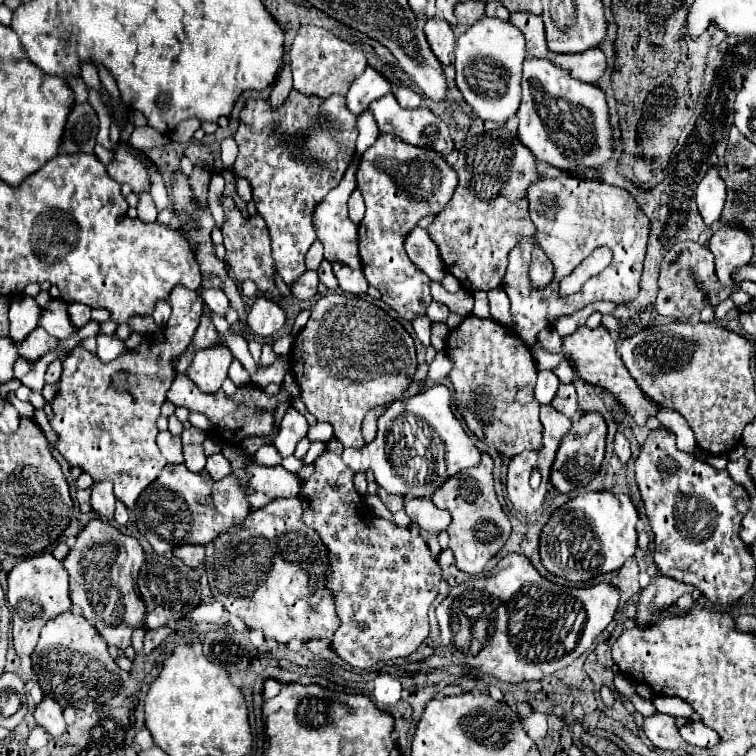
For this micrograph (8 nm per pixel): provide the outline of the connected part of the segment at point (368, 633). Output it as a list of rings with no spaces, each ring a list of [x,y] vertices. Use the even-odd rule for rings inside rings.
[[[326,452],[316,462],[316,472],[302,486],[300,500],[304,508],[304,524],[318,530],[322,542],[330,550],[332,574],[328,578],[330,590],[334,592],[336,612],[342,620],[342,626],[332,638],[334,652],[352,664],[354,668],[370,668],[380,660],[394,660],[410,656],[418,646],[428,638],[428,608],[438,594],[440,584],[440,566],[430,556],[428,544],[414,530],[404,530],[394,526],[384,518],[376,518],[362,502],[362,496],[354,490],[354,474],[342,462],[340,456]],[[358,600],[368,600],[368,606],[358,604]]]

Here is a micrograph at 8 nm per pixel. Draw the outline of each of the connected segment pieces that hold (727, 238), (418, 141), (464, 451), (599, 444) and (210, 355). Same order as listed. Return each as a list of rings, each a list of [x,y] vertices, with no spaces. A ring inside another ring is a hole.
[[[716,228],[708,248],[716,256],[716,276],[718,282],[724,288],[730,288],[732,292],[738,290],[738,282],[734,282],[732,272],[748,266],[752,256],[752,242],[750,236],[742,230],[722,230]]]
[[[386,94],[382,96],[380,100],[374,100],[370,104],[370,110],[374,112],[374,118],[378,122],[378,128],[380,132],[388,132],[388,134],[394,134],[410,144],[416,144],[416,146],[432,146],[434,150],[438,150],[440,154],[450,154],[454,144],[450,140],[450,134],[448,134],[448,126],[430,110],[430,108],[416,108],[416,110],[404,110],[394,94]]]
[[[436,384],[426,388],[424,392],[406,398],[406,412],[418,414],[424,422],[430,422],[430,426],[434,426],[434,430],[438,430],[440,438],[446,444],[446,474],[447,477],[454,476],[466,468],[476,466],[482,460],[482,450],[474,446],[470,434],[464,430],[464,424],[456,418],[454,408],[452,408],[452,392],[450,388],[446,388],[444,384]]]
[[[586,412],[578,422],[574,422],[570,434],[562,438],[562,450],[558,450],[558,462],[554,462],[554,474],[552,484],[556,490],[568,494],[580,486],[586,486],[590,480],[596,478],[600,472],[600,464],[604,460],[604,448],[606,448],[606,432],[608,426],[598,412]]]
[[[220,342],[218,346],[210,350],[200,350],[194,356],[192,366],[188,370],[188,378],[194,380],[202,392],[212,394],[214,390],[220,390],[222,382],[228,378],[230,362],[232,362],[232,352],[224,342]]]

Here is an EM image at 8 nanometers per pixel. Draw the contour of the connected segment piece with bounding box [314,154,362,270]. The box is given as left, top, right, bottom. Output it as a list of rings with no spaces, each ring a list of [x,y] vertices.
[[[358,154],[354,156],[354,160],[350,162],[342,182],[330,190],[330,194],[316,206],[314,210],[314,230],[318,240],[324,244],[324,258],[328,262],[342,262],[346,266],[350,266],[352,270],[362,270],[362,262],[358,258],[358,224],[350,220],[348,216],[348,198],[352,194],[352,190],[356,188],[356,168],[358,168]]]

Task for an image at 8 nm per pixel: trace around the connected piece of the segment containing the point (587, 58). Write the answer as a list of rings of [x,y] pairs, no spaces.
[[[600,48],[586,50],[582,54],[558,54],[552,56],[552,62],[558,62],[558,66],[570,70],[572,78],[592,84],[598,82],[606,72],[606,54]]]

